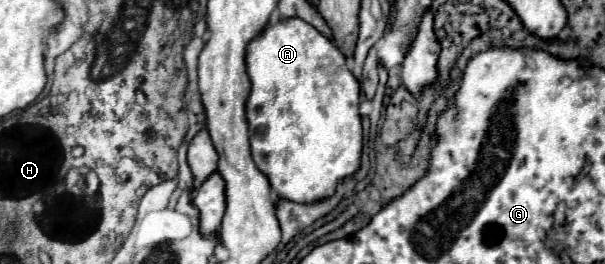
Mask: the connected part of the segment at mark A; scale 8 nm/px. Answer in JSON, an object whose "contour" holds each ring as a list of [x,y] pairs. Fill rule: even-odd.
{"contour":[[[282,18],[276,24],[268,24],[256,38],[248,42],[246,48],[246,68],[248,76],[252,82],[252,92],[246,102],[246,118],[250,126],[250,144],[252,144],[252,158],[258,166],[260,172],[264,172],[270,180],[270,186],[278,192],[280,198],[300,202],[300,204],[310,204],[322,198],[328,198],[334,194],[338,180],[352,176],[360,168],[360,152],[362,152],[362,124],[360,124],[360,114],[358,114],[358,98],[360,98],[360,86],[354,74],[346,66],[346,58],[340,50],[336,50],[334,42],[322,36],[314,26],[304,22],[302,18]]]}

